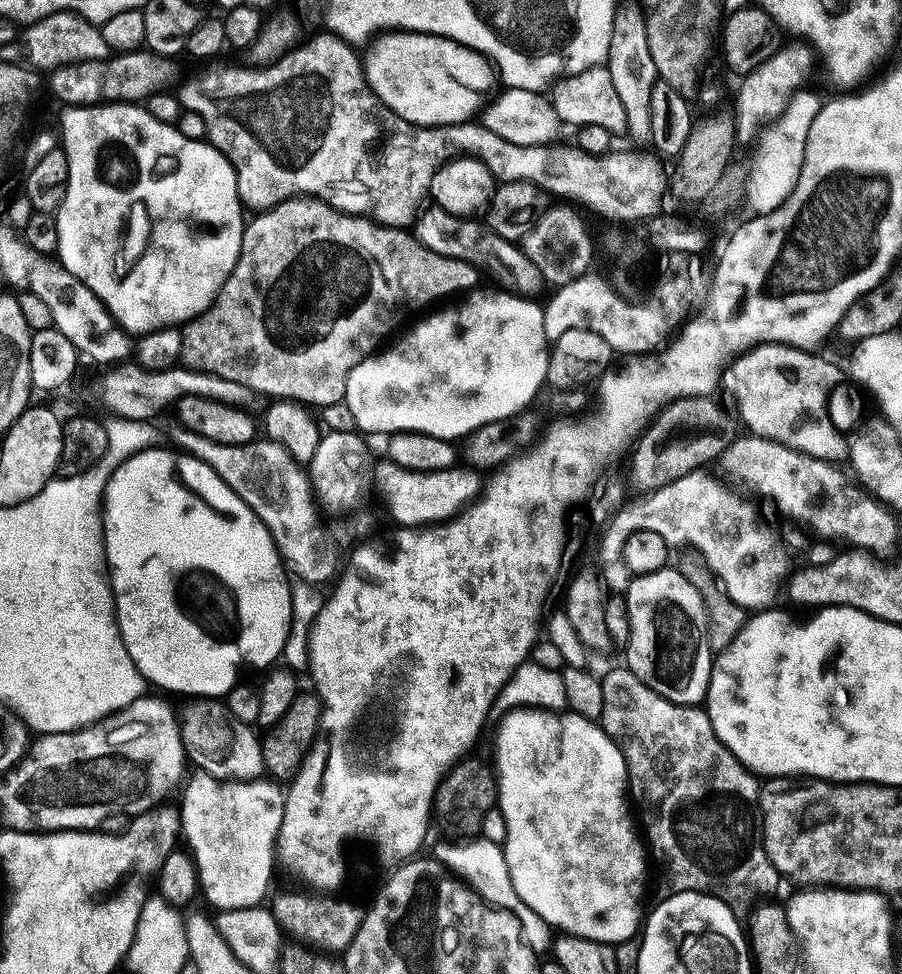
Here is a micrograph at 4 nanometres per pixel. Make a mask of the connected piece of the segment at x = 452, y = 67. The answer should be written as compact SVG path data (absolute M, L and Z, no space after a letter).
M388 30L383 34L377 35L375 39L367 45L366 51L363 53L362 63L364 66L364 77L368 80L368 86L372 92L386 105L391 112L398 114L406 122L415 124L418 128L441 128L442 126L450 126L451 124L467 124L473 119L472 116L481 111L480 96L484 96L492 88L492 83L497 83L498 72L491 60L480 52L475 52L473 48L466 47L465 44L459 44L453 40L448 40L444 36L431 36L428 32L405 32L403 30Z

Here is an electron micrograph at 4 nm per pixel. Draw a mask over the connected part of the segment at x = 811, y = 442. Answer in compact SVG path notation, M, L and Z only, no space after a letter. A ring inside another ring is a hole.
M760 344L743 355L736 357L726 372L726 382L736 400L739 419L749 427L753 435L776 441L790 449L806 453L816 460L841 463L852 454L851 441L842 442L836 438L841 434L828 417L825 422L806 422L792 406L792 380L790 376L776 376L776 366L792 366L792 347L786 344ZM788 382L788 384L784 384Z

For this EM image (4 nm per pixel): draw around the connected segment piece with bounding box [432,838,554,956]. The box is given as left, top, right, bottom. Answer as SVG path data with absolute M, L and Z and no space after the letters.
M481 838L464 843L450 843L442 840L432 854L446 868L458 873L485 901L512 912L518 918L524 941L527 942L533 953L542 956L546 954L544 952L547 949L548 951L551 949L554 942L554 936L551 936L551 934L553 935L551 925L545 922L540 915L534 914L534 910L518 898L514 884L510 882L509 867L506 866L504 849L501 845Z

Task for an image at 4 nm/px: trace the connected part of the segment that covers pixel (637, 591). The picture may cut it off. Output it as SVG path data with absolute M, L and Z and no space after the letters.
M669 566L645 576L629 579L626 599L630 618L630 638L626 645L626 667L650 690L662 694L675 704L700 706L708 695L708 683L712 677L714 651L707 640L707 610L702 595L682 576L676 566Z

